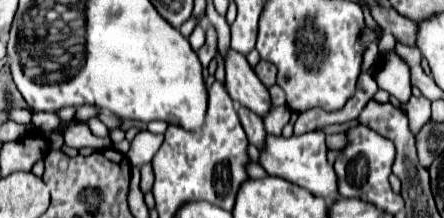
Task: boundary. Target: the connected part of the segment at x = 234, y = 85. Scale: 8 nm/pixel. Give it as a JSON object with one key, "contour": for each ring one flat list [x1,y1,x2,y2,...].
{"contour":[[230,50,226,58,226,88,232,100,240,102,244,108,250,108,260,118,264,118,272,108,268,88,260,84,260,78,248,64,246,56,234,50]]}

